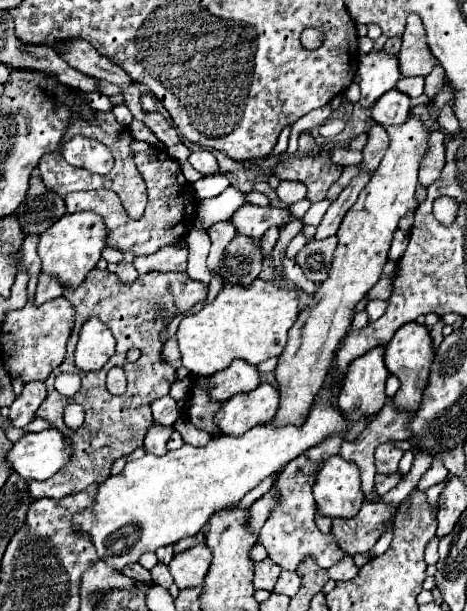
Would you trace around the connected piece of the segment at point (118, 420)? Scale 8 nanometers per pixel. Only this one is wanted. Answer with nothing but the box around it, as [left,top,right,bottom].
[30,269,208,499]

